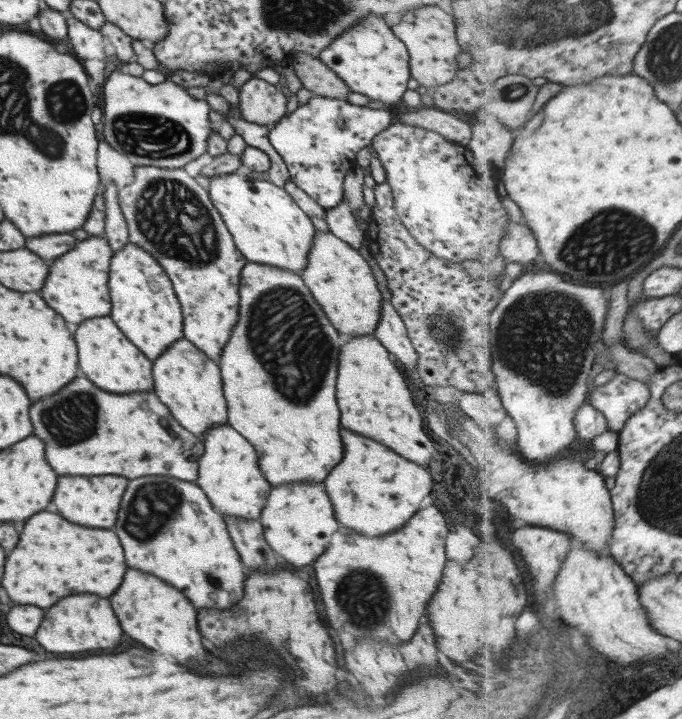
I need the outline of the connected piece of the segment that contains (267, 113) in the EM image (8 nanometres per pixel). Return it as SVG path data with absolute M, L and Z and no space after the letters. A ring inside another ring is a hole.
M253 75L238 89L239 115L246 122L267 126L284 117L285 96L280 89Z

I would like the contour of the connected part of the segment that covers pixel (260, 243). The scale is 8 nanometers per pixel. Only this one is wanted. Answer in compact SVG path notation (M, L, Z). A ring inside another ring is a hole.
M238 172L209 176L207 187L211 204L217 209L233 244L248 262L275 266L299 273L307 263L316 232L309 217L283 190L268 180L258 180Z

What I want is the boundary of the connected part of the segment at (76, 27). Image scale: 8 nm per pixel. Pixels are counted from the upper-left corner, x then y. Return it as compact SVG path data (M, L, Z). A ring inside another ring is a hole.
M65 16L66 37L78 60L108 60L103 50L103 40L99 31L92 30L72 16Z

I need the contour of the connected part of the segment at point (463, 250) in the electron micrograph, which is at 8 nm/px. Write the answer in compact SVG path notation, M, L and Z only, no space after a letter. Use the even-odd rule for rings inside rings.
M391 124L373 137L373 155L385 172L397 218L416 244L449 262L491 262L501 267L501 244L512 214L497 194L495 176L477 174L465 158L466 146L417 126Z

